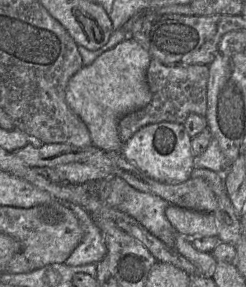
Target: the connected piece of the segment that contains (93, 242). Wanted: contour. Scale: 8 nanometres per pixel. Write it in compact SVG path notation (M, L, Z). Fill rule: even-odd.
M67 204L76 214L83 229L83 238L65 263L69 266L96 264L107 255L107 247L100 229L79 205Z

